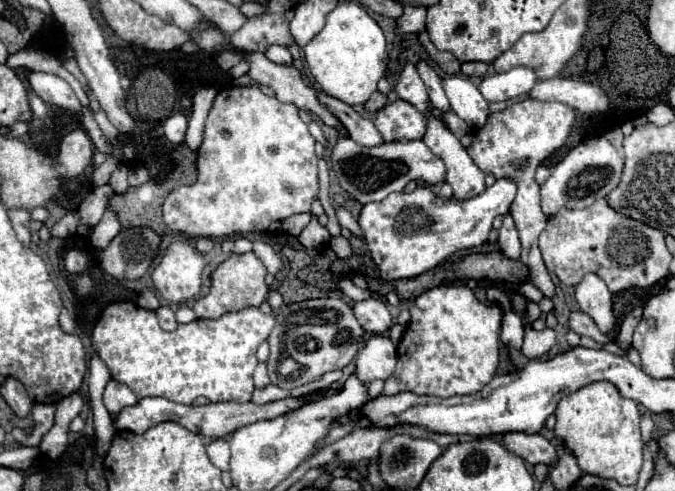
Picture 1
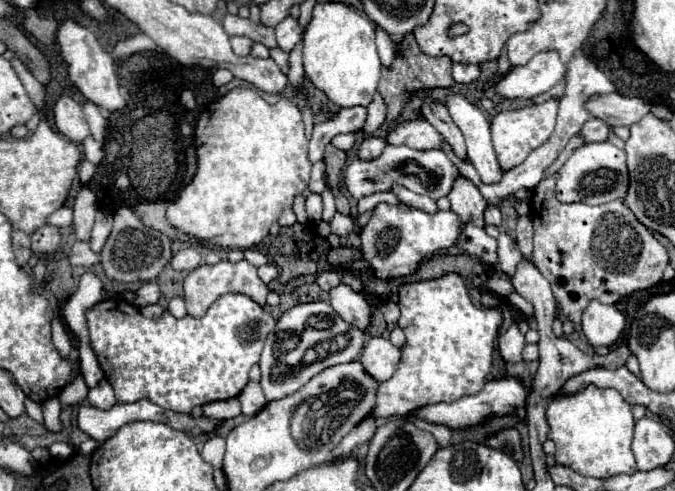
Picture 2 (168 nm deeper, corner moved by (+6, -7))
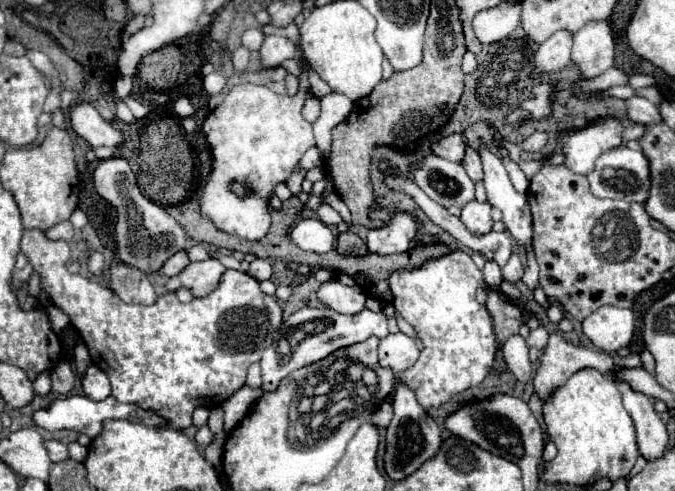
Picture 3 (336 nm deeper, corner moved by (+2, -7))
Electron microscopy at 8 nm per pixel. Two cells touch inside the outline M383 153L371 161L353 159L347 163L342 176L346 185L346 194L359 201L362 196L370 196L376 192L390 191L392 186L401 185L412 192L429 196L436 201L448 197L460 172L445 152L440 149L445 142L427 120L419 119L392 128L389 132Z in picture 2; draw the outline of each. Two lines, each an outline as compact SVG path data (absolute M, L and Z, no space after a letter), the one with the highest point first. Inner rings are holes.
M419 119L392 128L386 142L392 145L404 144L414 150L439 150L445 142L440 132L437 132L427 120Z
M387 144L383 153L371 161L353 159L347 163L342 176L346 185L346 194L359 201L362 196L370 196L376 192L390 191L392 186L401 185L412 192L429 196L436 201L448 197L460 172L451 159L441 149L414 150L404 144Z

